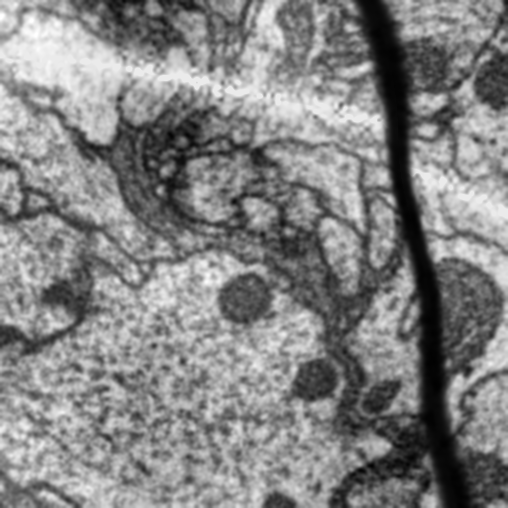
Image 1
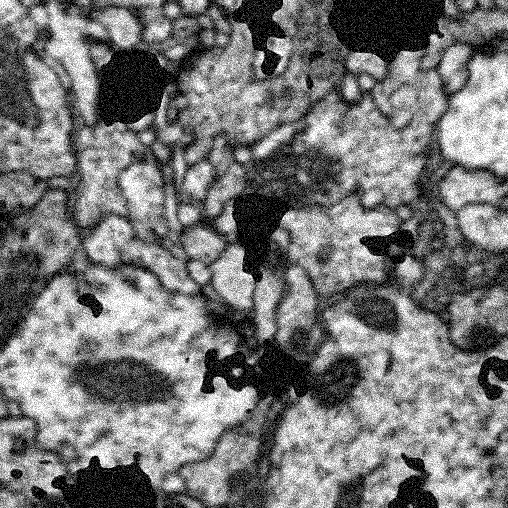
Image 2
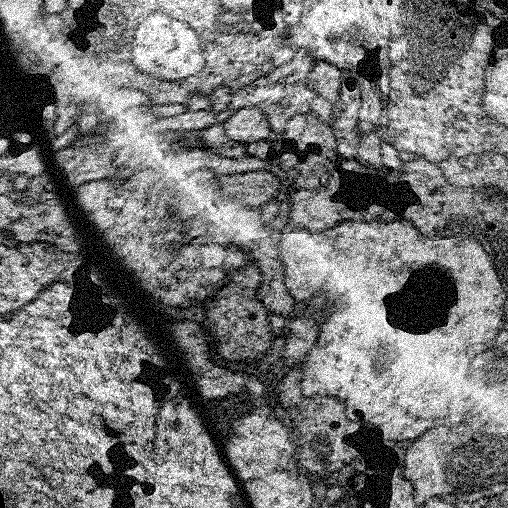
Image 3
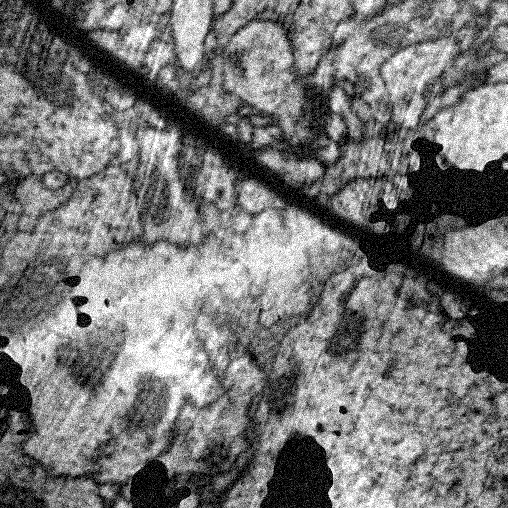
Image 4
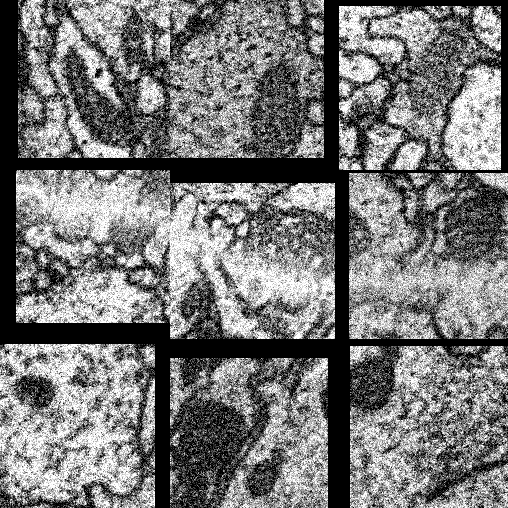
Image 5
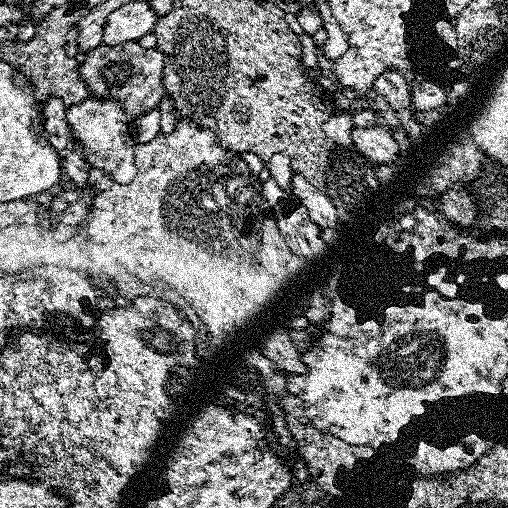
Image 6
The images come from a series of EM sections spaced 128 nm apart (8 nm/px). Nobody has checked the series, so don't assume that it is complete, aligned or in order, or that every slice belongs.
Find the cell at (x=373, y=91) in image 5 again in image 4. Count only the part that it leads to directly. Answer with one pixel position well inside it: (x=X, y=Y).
(x=424, y=18)

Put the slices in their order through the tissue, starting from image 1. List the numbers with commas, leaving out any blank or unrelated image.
1, 4, 3, 2, 6, 5

